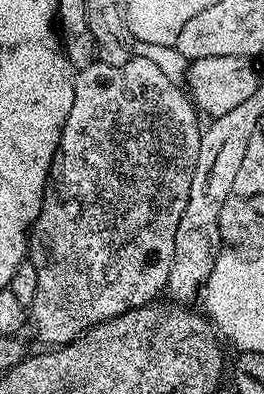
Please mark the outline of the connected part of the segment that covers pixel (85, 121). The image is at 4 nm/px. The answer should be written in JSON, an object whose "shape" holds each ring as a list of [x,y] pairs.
{"shape":[[[132,57],[120,65],[108,65],[95,61],[91,67],[81,68],[75,74],[72,109],[68,109],[68,121],[64,121],[56,165],[50,169],[46,192],[42,198],[42,208],[28,236],[28,262],[36,265],[36,298],[28,309],[28,319],[32,327],[34,323],[35,333],[46,342],[43,344],[71,343],[97,323],[103,323],[112,317],[120,317],[126,311],[153,303],[167,290],[166,282],[172,266],[176,227],[188,202],[188,193],[192,184],[192,175],[196,170],[203,133],[203,128],[198,127],[199,112],[189,94],[179,84],[178,87],[166,76],[166,71],[160,64],[153,63],[150,59],[138,59],[138,57]]]}

